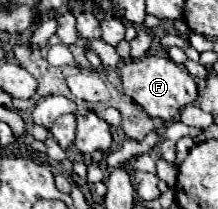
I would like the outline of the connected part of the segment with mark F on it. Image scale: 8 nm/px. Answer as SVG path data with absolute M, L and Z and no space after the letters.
M148 53L146 57L124 63L120 67L120 79L122 79L122 91L126 95L130 95L150 117L160 117L164 121L166 117L170 117L172 121L184 105L194 103L198 97L198 89L192 75L184 67L178 67L172 59L162 55Z

